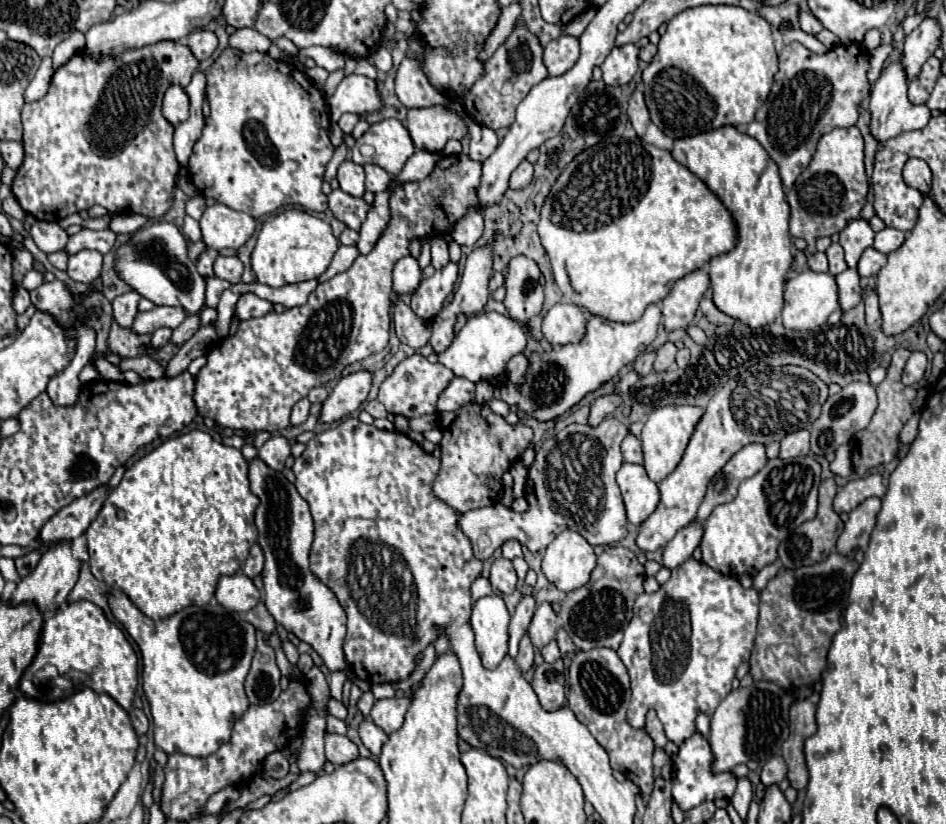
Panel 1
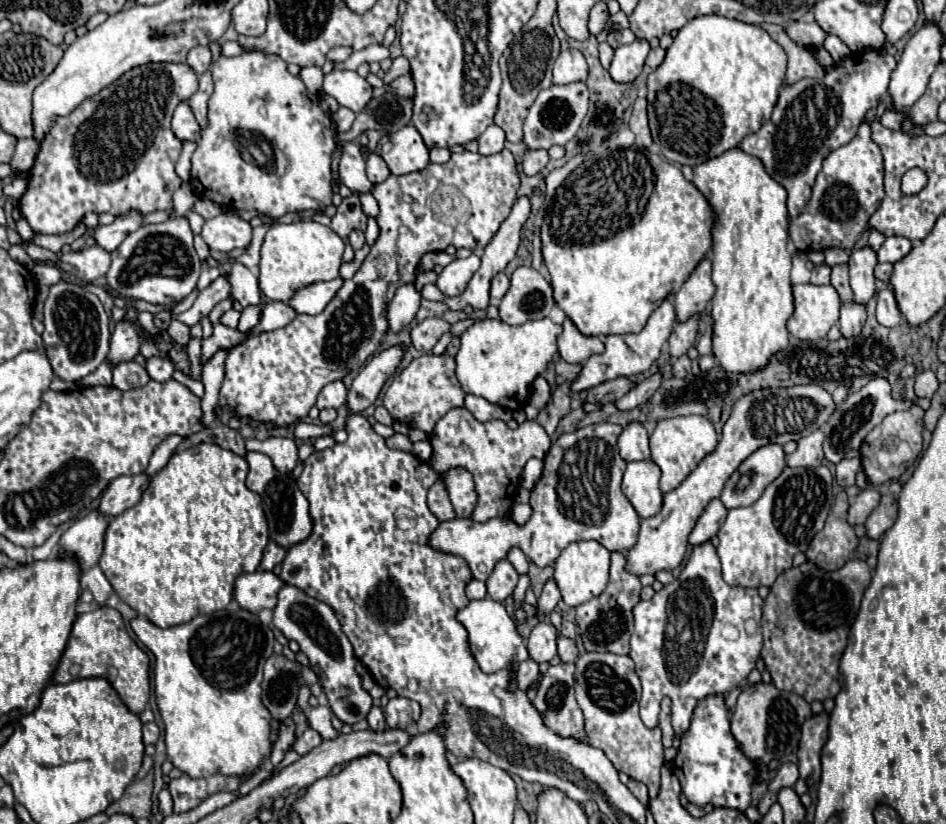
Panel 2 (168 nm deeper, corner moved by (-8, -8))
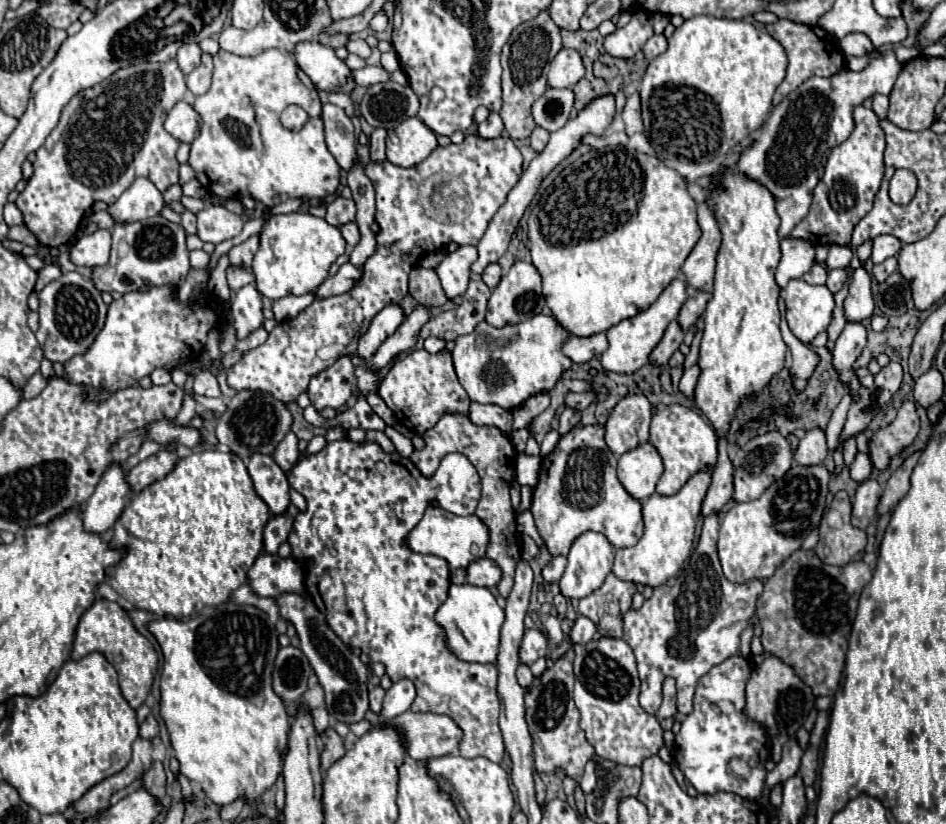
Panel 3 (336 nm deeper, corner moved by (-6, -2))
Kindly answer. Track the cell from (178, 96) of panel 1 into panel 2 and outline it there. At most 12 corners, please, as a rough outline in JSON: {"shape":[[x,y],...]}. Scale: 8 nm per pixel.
{"shape":[[187,102],[175,108],[171,130],[179,140],[197,142],[201,126]]}

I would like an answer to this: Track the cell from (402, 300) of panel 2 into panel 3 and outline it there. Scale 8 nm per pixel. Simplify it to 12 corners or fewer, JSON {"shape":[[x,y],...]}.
{"shape":[[399,302],[387,304],[371,322],[357,354],[371,358],[405,320]]}

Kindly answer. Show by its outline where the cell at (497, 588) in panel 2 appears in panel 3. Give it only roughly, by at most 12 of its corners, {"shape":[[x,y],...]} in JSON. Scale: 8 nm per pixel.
{"shape":[[489,558],[467,566],[467,582],[493,588],[503,578],[501,568]]}

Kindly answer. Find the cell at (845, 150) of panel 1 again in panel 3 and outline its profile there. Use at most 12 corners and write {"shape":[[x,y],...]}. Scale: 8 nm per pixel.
{"shape":[[855,106],[793,238],[847,246],[883,180],[885,134]]}

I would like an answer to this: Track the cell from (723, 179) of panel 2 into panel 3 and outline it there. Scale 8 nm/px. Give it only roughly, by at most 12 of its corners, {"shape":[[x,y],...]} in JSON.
{"shape":[[733,168],[695,402],[719,436],[701,516],[733,496],[725,432],[785,366],[773,194]]}

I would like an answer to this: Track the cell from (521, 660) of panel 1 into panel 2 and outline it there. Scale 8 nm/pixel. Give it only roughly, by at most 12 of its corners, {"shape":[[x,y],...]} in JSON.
{"shape":[[525,660],[517,668],[521,690],[539,678],[539,664]]}

